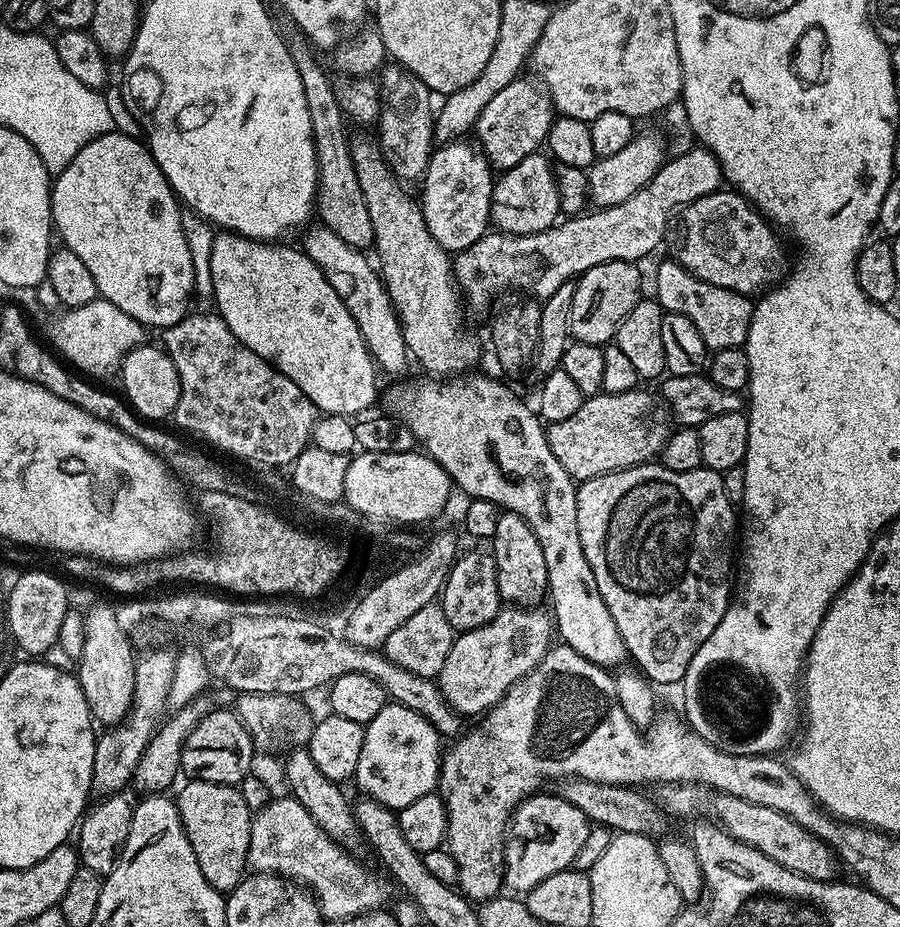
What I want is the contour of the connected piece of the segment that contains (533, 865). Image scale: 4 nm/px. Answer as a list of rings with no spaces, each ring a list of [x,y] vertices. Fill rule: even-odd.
[[[533,794],[519,804],[508,821],[504,838],[504,882],[513,893],[526,894],[542,878],[573,867],[575,855],[586,841],[590,821],[578,806],[570,806],[558,794]]]

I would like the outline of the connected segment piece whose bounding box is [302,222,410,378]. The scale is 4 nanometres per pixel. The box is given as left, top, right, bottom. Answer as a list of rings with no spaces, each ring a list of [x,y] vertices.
[[[313,223],[305,227],[303,232],[303,252],[321,268],[326,281],[330,282],[330,286],[341,296],[346,309],[357,323],[358,330],[361,331],[361,338],[365,340],[369,354],[375,360],[375,367],[383,375],[385,372],[388,376],[396,376],[392,378],[400,378],[400,375],[407,370],[408,364],[410,365],[408,347],[392,300],[384,289],[384,282],[380,279],[380,273],[374,267],[373,261],[371,259],[368,261],[364,257],[367,255],[361,249],[342,242],[342,238],[334,234],[334,230],[330,230],[322,223]]]

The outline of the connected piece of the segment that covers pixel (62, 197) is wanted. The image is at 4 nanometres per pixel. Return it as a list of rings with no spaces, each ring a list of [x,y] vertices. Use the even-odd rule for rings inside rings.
[[[113,130],[82,146],[74,162],[55,173],[51,181],[51,209],[55,231],[66,247],[86,262],[86,270],[94,274],[96,291],[103,299],[149,329],[169,328],[189,315],[188,299],[194,296],[195,276],[182,230],[182,205],[158,162],[137,137]]]

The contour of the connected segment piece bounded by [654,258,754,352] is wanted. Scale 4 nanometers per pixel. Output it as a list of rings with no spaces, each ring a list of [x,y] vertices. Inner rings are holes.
[[[665,258],[656,268],[655,300],[665,312],[686,314],[694,326],[698,326],[698,334],[702,334],[702,342],[712,352],[727,348],[743,348],[748,340],[748,331],[752,321],[753,301],[741,292],[731,292],[725,288],[715,288],[687,272],[676,259]]]

